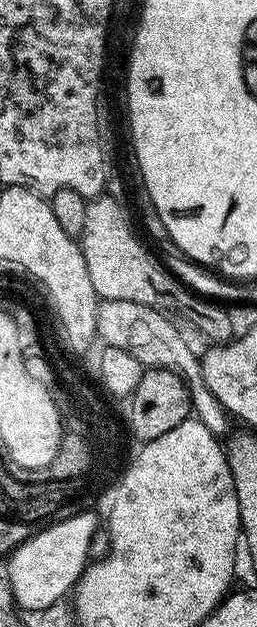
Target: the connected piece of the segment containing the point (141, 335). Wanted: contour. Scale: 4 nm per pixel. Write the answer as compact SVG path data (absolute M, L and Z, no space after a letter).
M100 299L96 304L96 333L99 342L104 347L113 346L125 350L130 356L136 358L144 369L161 367L182 376L192 395L195 418L204 423L206 429L210 429L210 433L218 437L223 436L223 431L227 429L230 422L230 416L225 411L223 403L218 401L218 397L210 393L202 377L198 351L188 344L187 337L171 321L173 322L165 312L156 311L146 305L138 305L138 301Z

